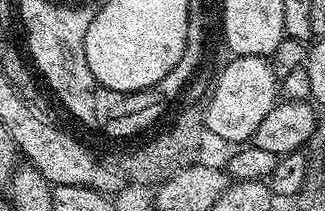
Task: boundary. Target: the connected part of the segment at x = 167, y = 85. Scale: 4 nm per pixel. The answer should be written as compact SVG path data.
M186 41L186 49L178 65L174 65L174 69L170 69L170 73L166 73L162 81L141 91L111 91L109 87L100 87L94 97L95 126L101 127L106 134L113 135L116 139L124 139L127 135L136 135L139 131L146 130L151 123L158 122L160 114L179 97L180 90L188 83L188 78L201 66L196 59L196 51L206 51L206 47L200 43Z

